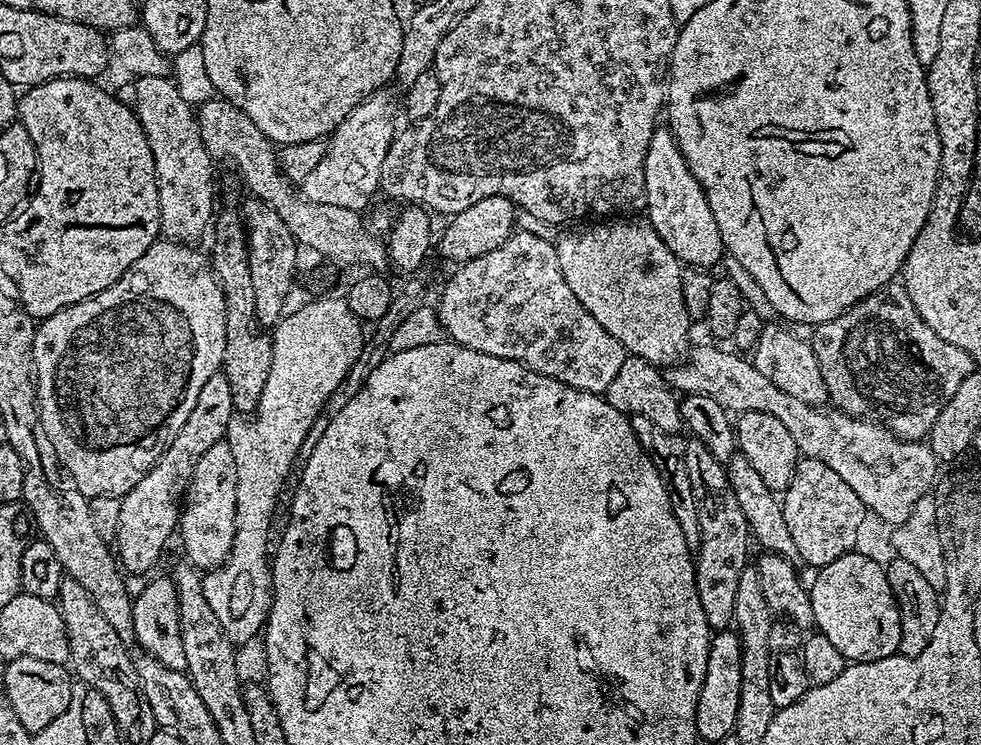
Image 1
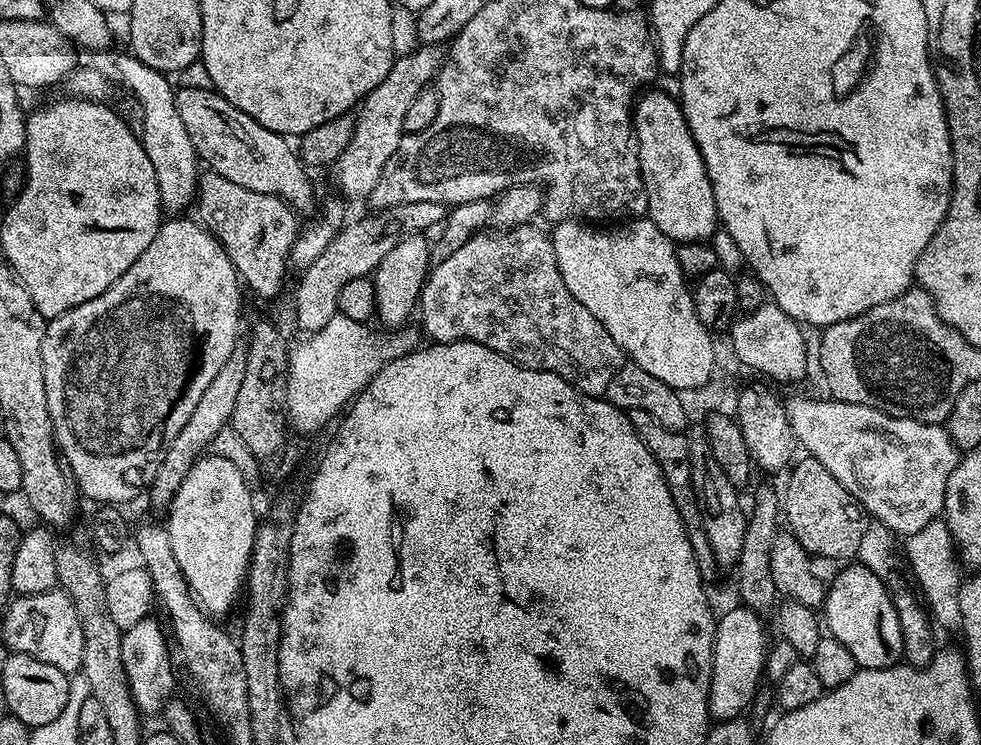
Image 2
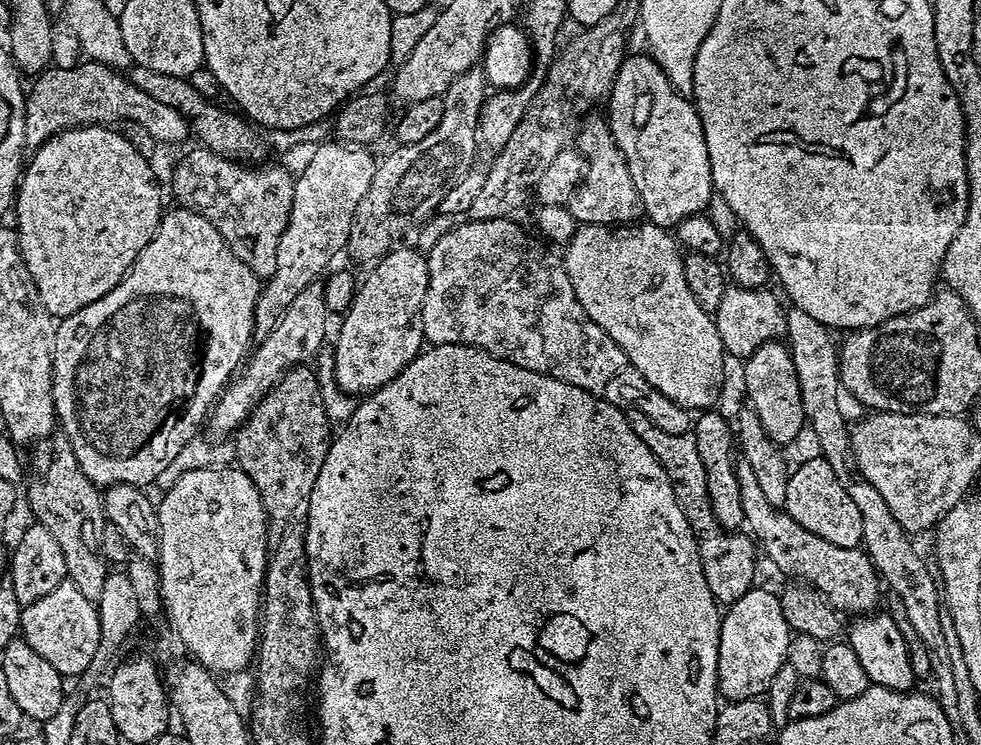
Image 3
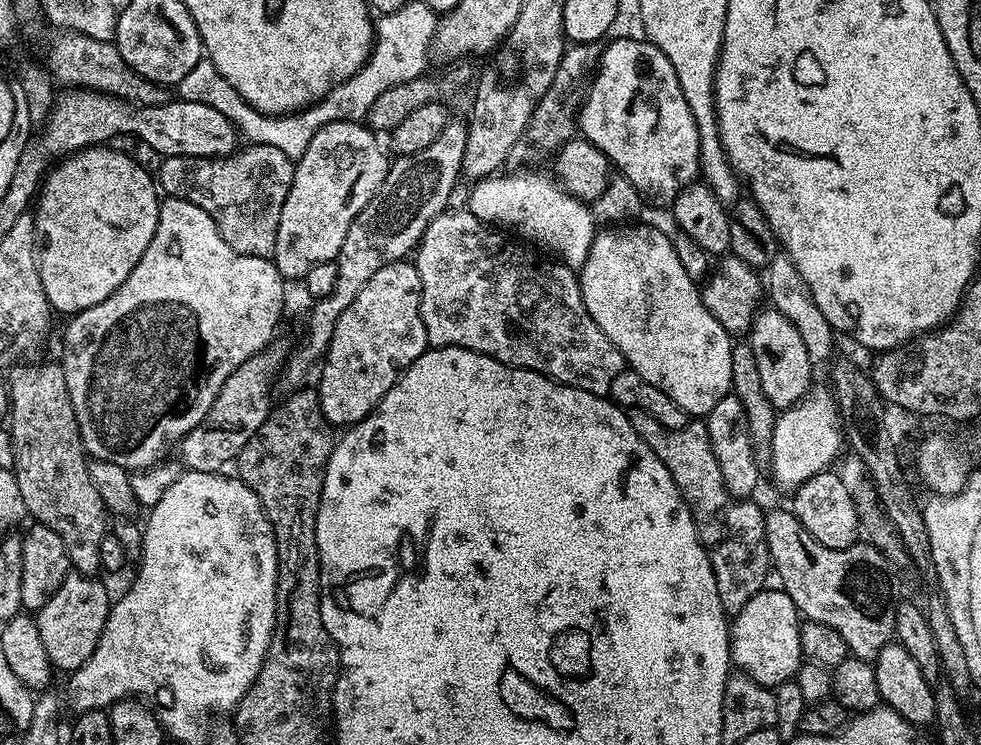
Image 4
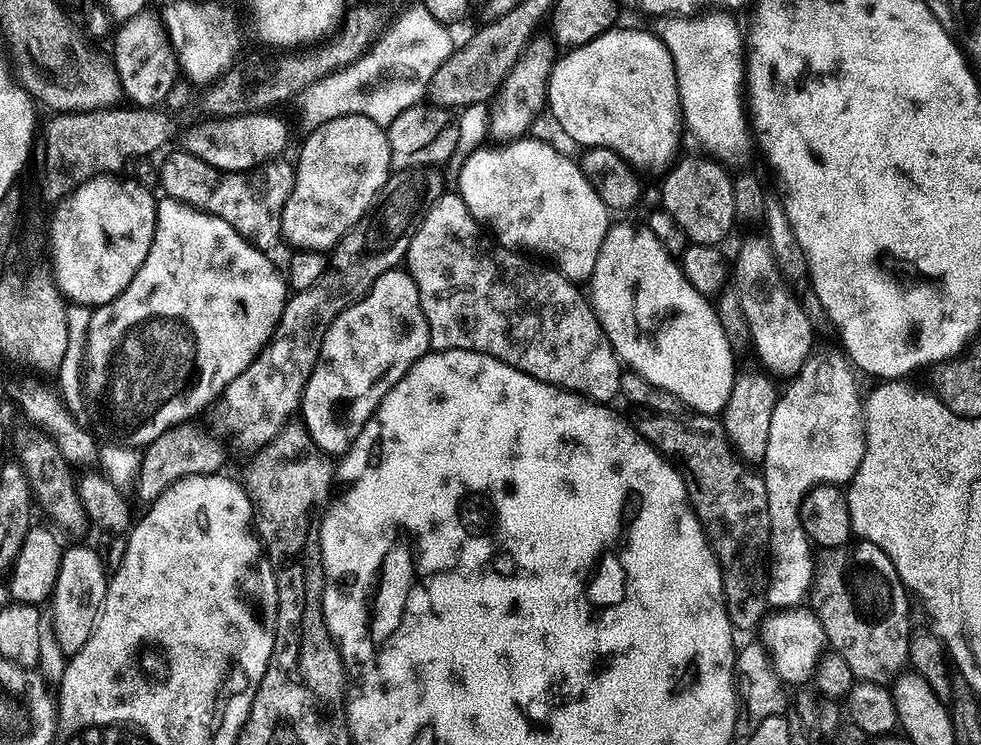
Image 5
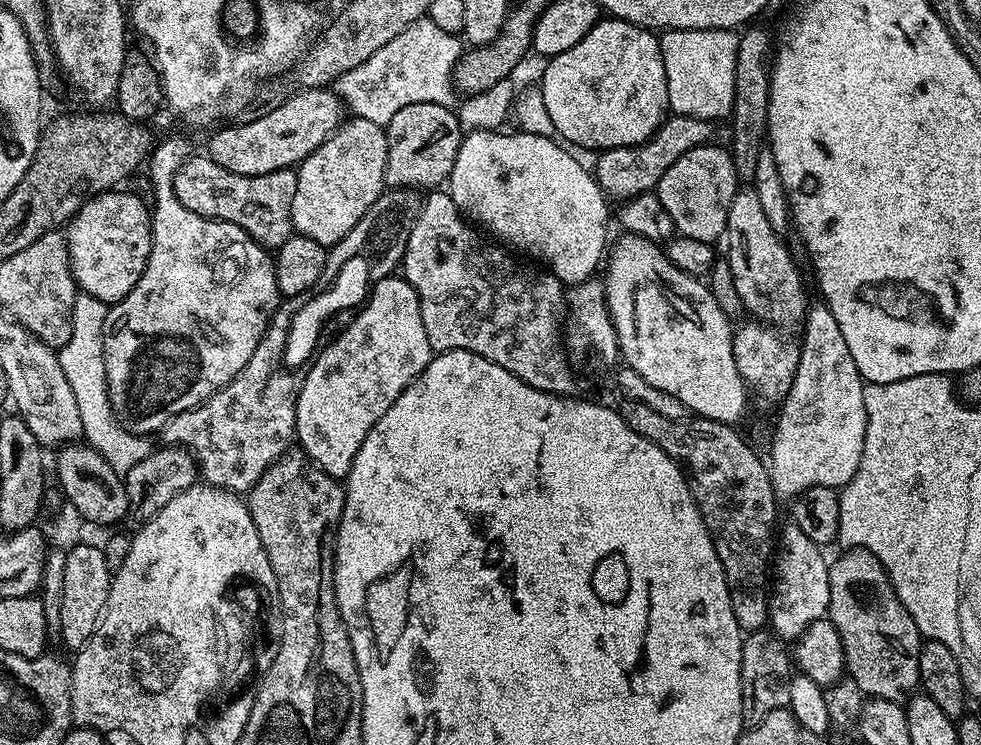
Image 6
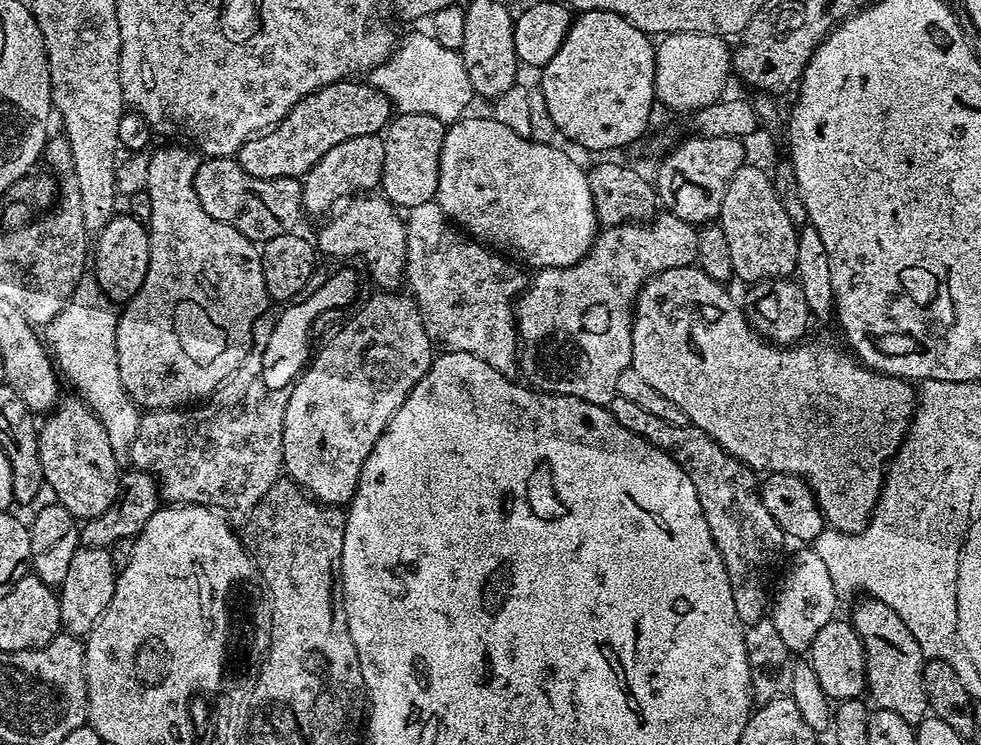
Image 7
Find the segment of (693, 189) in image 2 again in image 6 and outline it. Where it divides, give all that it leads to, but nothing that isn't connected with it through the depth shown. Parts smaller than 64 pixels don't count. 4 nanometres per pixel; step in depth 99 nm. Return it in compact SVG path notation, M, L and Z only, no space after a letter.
M604 18L601 19L599 24L595 24L595 26L592 27L590 34L586 34L586 38L582 38L582 42L578 42L578 46L570 46L570 50L551 57L545 64L548 65L544 68L542 89L546 100L546 110L550 112L550 119L556 127L556 136L559 137L561 141L569 140L569 142L564 141L569 145L581 144L584 148L596 148L595 150L616 147L635 147L636 144L646 143L651 139L652 135L655 134L666 119L666 113L669 111L666 66L662 60L660 42L655 31L640 28L637 24L631 24L625 20Z

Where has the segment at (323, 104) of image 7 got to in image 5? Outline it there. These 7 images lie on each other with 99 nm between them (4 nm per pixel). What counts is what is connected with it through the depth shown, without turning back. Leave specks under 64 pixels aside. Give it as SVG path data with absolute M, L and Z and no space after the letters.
M253 111L247 115L201 118L184 132L183 151L202 158L221 172L249 172L260 164L277 159L288 144L288 128L267 111Z

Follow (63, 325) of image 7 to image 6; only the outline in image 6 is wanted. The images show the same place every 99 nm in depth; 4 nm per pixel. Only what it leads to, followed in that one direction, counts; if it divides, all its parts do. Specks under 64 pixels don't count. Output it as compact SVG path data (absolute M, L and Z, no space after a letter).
M77 293L72 315L70 341L58 350L59 365L70 383L81 415L83 439L96 448L110 468L122 478L152 451L149 439L125 430L113 413L109 402L108 383L105 382L104 322L108 306L92 295Z

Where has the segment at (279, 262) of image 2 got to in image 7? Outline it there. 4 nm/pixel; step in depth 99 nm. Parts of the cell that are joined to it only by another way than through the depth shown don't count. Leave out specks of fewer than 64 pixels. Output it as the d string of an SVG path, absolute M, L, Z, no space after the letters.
M204 158L194 174L194 190L202 210L218 222L234 226L245 238L263 242L278 238L278 234L297 231L300 216L305 215L302 202L303 183L297 177L254 178L246 174L236 158Z

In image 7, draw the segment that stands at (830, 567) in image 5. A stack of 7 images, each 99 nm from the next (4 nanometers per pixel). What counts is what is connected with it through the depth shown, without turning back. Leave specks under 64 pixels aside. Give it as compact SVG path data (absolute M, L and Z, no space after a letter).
M871 598L860 601L861 604L850 615L850 623L864 647L867 695L872 695L871 703L876 708L891 710L913 726L921 724L930 712L924 685L926 657L922 646L918 646L918 641L914 639L914 634L910 634L906 622L902 622L902 618L898 618L898 614L894 614L886 602Z

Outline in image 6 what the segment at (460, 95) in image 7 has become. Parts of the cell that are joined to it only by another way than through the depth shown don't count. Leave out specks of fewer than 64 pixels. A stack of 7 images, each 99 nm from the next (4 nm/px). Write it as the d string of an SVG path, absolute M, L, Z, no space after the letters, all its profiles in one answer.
M415 20L413 24L406 26L406 30L402 30L402 34L398 34L398 38L392 38L366 62L336 80L334 91L351 115L366 118L380 127L385 127L403 106L414 105L416 102L434 102L436 105L451 107L456 98L453 92L453 71L464 52L464 46L461 46L459 40L461 39L457 35L434 26L432 20Z

